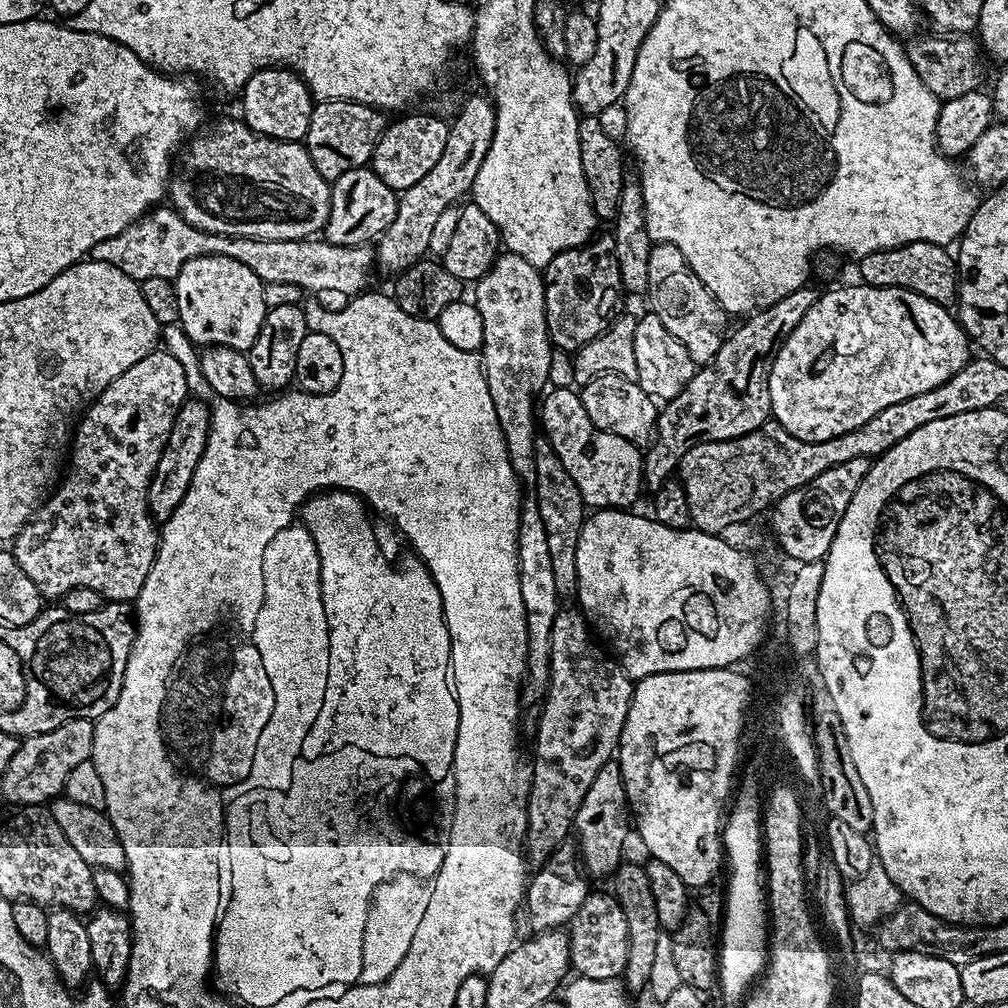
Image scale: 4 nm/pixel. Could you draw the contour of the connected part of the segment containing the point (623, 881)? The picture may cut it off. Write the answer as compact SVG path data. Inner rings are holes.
M622 862L613 870L610 877L610 891L616 897L618 906L622 906L622 915L626 917L626 931L630 934L630 950L626 954L626 966L622 983L629 993L642 993L648 987L650 969L656 956L658 936L662 933L658 922L658 909L654 906L654 894L650 891L650 880L646 878L646 867L641 864Z

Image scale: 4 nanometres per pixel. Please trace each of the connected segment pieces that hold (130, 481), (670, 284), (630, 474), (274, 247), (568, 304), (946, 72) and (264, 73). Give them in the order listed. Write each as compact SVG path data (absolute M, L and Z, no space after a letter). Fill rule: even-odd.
M157 350L146 354L142 362L134 362L126 374L118 374L100 397L88 405L76 425L70 463L58 487L10 544L12 556L18 558L18 566L38 586L41 596L62 598L78 586L98 590L108 602L132 602L140 595L160 545L157 521L148 511L150 478L158 458L162 458L170 426L174 426L174 418L189 396L183 359Z
M653 243L650 250L650 286L646 293L650 311L686 346L686 354L697 366L712 363L722 346L726 333L730 328L730 317L724 307L706 290L706 286L690 270L686 258L682 258L682 250L673 244Z
M575 387L552 388L549 393L539 405L538 420L554 454L562 458L562 466L566 466L570 478L574 478L574 486L578 486L585 505L592 510L631 509L642 489L644 462L641 449L626 442L626 438L618 438L618 434L595 428Z
M157 206L152 211L144 213L133 224L126 226L126 230L122 230L120 234L114 234L114 238L106 238L102 242L98 242L98 246L92 248L90 256L91 259L98 262L106 262L110 266L118 266L118 270L122 270L122 274L126 274L137 282L146 278L166 278L167 280L175 281L176 275L180 273L182 266L186 266L186 262L190 262L190 258L225 256L250 266L250 270L254 270L254 274L258 274L258 278L264 281L265 285L293 284L296 288L305 288L308 294L337 292L338 295L344 296L340 298L351 298L365 291L369 287L368 279L372 276L372 268L374 269L374 252L368 246L354 248L338 246L337 244L328 243L323 238L255 240L249 236L223 236L213 232L203 232L194 226L190 226L190 222L182 219L176 213L175 208L171 206Z
M611 235L602 236L581 248L571 248L558 254L542 270L548 337L557 349L569 354L575 354L602 335L618 315L616 307L620 304L624 287Z
M944 34L931 35L925 40L909 39L906 44L910 66L914 66L914 74L922 78L926 90L930 90L930 94L934 94L941 102L977 91L983 85L980 83L984 80L986 61L981 45L968 34L956 34L951 38Z
M263 68L254 73L242 90L244 96L243 123L257 136L269 136L275 140L303 141L310 130L310 118L314 97L304 84L304 79L291 68Z

